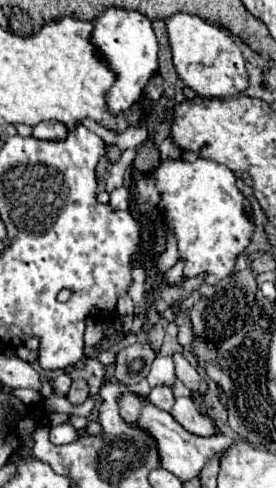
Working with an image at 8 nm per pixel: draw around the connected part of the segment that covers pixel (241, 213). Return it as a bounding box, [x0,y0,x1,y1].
[135,158,253,284]

